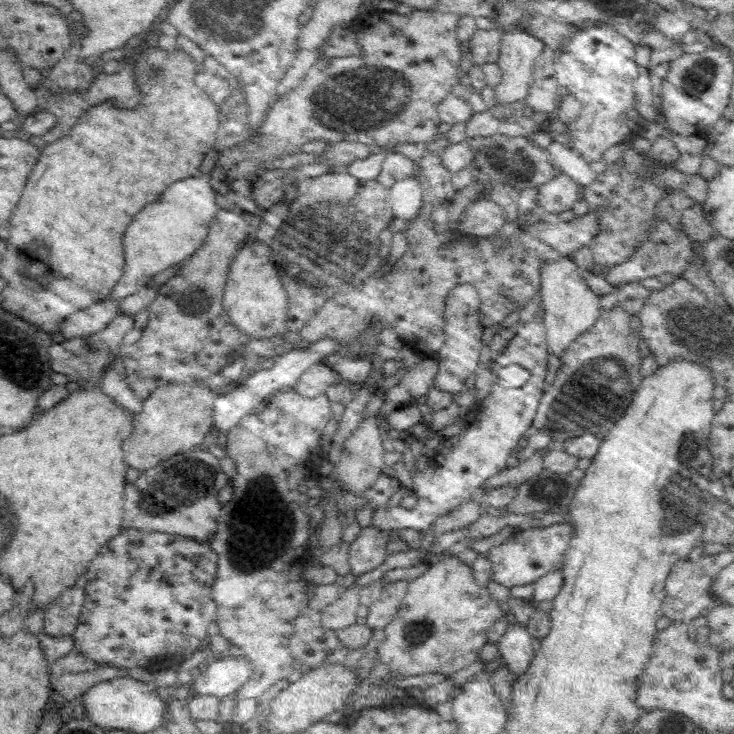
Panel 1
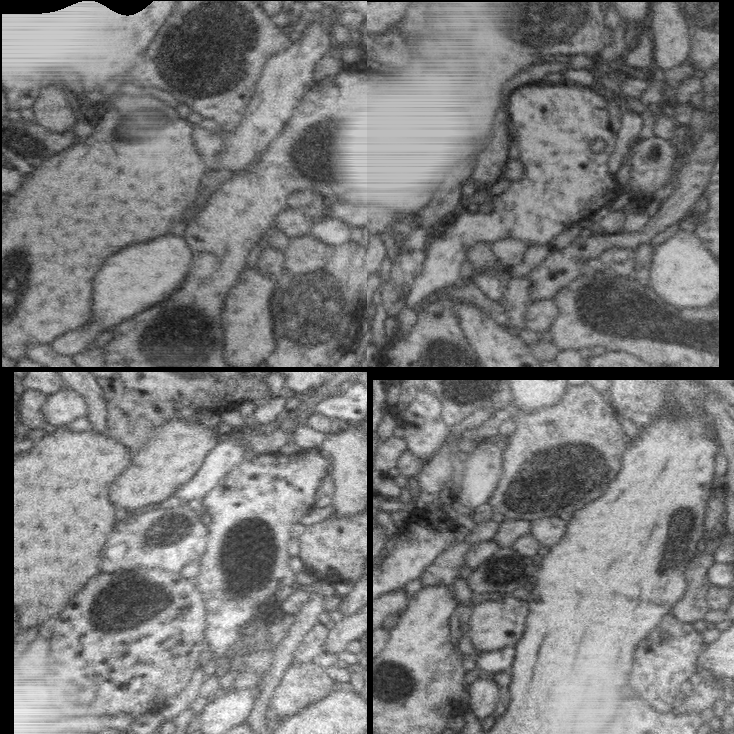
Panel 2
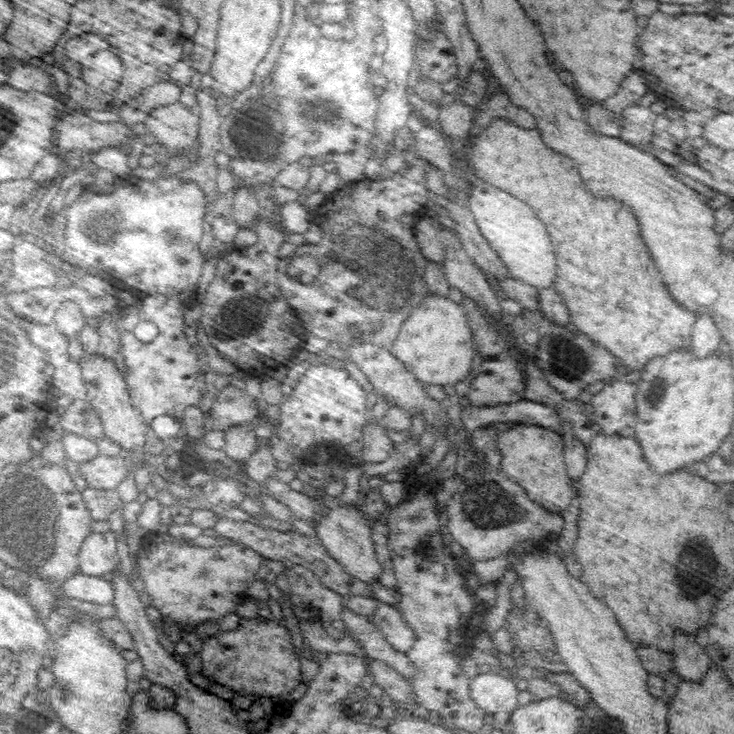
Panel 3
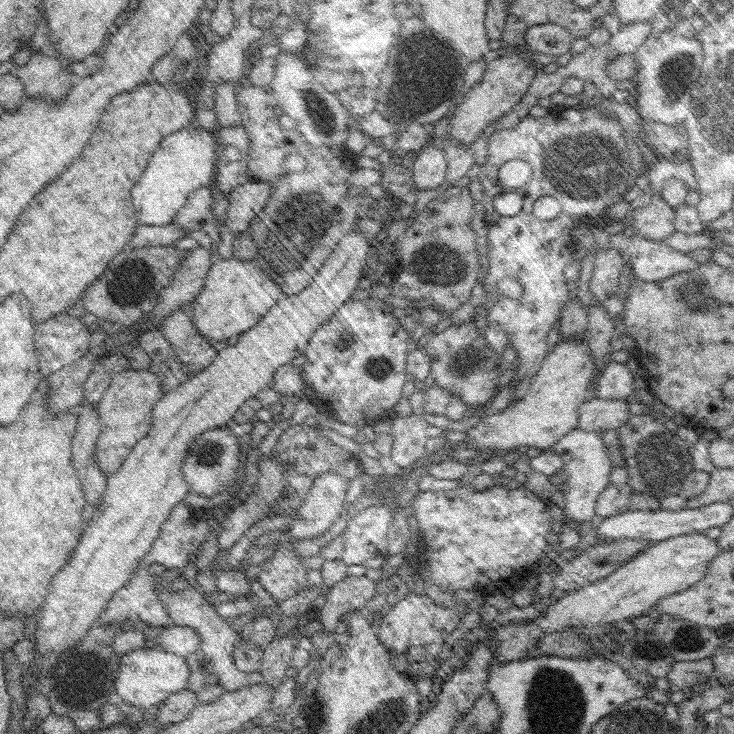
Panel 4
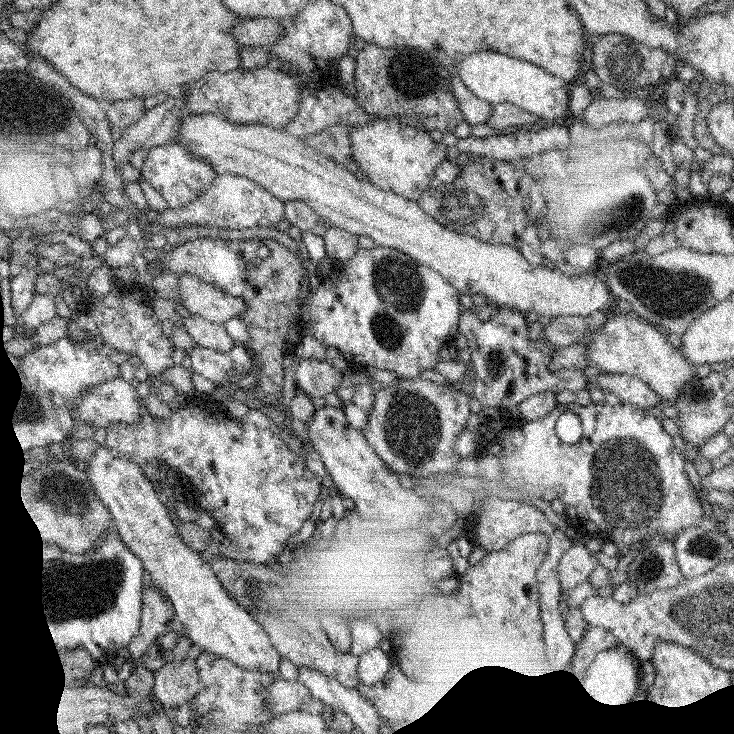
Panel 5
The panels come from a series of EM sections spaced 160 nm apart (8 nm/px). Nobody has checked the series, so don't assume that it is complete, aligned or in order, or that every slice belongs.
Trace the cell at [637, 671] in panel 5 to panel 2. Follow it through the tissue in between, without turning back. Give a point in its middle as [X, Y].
[684, 274]

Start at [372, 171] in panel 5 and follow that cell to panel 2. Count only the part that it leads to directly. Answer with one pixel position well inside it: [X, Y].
[249, 332]

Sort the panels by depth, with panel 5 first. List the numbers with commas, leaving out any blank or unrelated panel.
5, 4, 3, 1, 2

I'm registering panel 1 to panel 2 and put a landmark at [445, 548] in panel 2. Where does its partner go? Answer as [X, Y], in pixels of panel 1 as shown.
[472, 477]

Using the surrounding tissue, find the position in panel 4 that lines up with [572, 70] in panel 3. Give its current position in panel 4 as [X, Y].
[113, 10]

